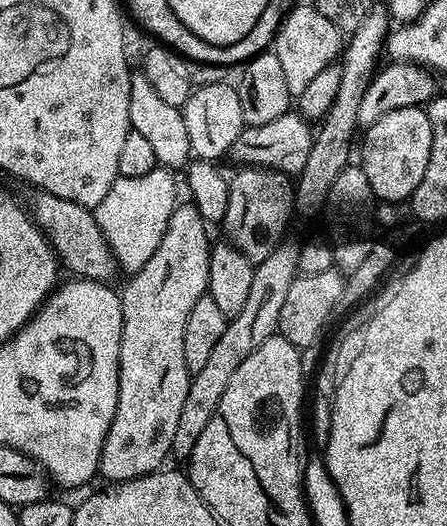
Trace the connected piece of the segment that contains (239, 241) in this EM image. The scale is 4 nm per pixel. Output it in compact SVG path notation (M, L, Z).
M243 165L238 170L229 179L229 203L221 229L227 234L226 242L233 244L254 265L265 261L288 234L287 222L295 211L295 189L288 176L268 167Z

